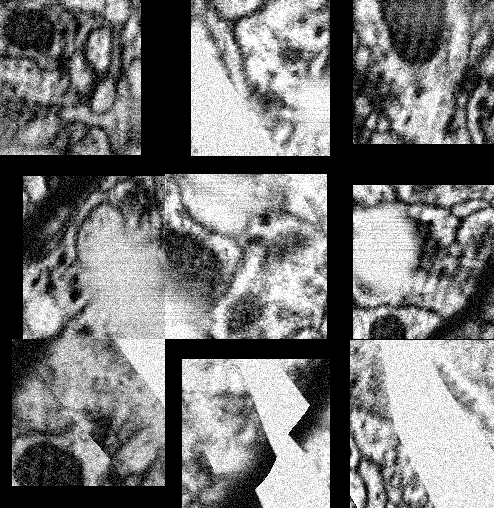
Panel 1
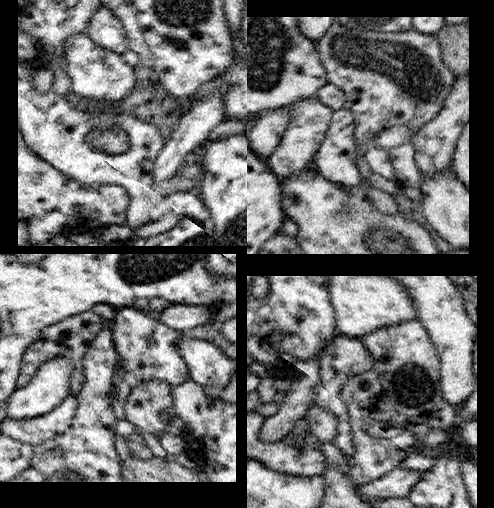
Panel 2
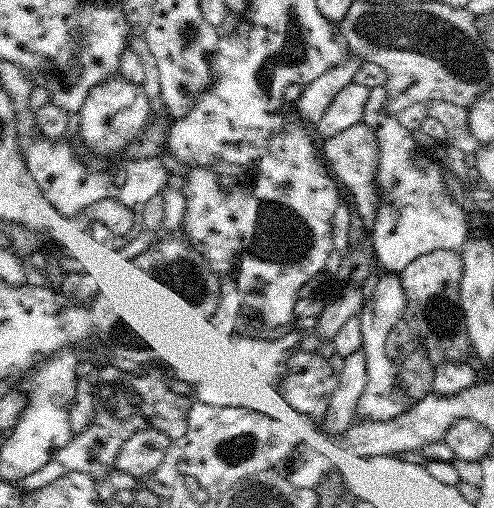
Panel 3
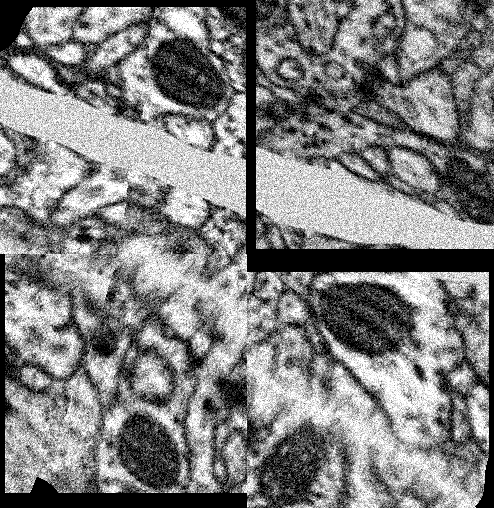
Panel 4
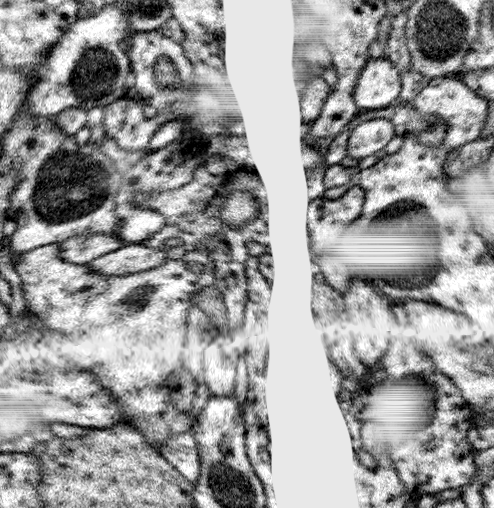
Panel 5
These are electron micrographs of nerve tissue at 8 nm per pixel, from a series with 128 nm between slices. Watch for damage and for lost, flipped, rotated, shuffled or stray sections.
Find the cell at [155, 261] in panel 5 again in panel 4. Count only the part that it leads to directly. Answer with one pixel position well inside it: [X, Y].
[187, 205]

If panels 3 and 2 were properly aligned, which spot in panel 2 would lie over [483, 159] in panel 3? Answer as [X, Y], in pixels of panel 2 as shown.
[434, 216]

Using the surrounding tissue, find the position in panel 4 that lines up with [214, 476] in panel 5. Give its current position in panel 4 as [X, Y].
[138, 437]

